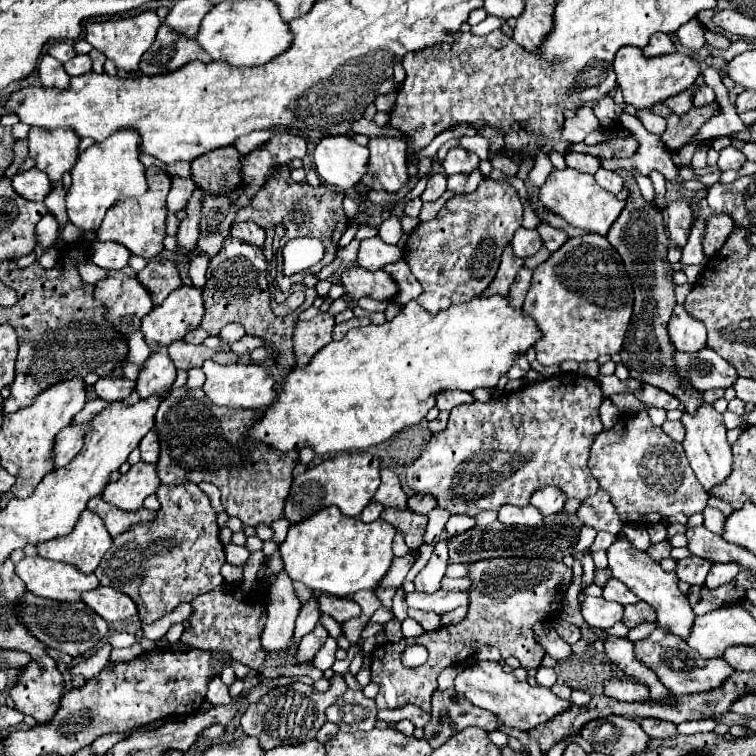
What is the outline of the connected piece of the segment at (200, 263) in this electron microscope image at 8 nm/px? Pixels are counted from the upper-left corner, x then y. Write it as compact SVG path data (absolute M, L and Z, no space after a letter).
M200 250L200 252L192 258L192 262L190 262L190 278L192 278L192 284L204 288L206 266L208 266L208 254Z

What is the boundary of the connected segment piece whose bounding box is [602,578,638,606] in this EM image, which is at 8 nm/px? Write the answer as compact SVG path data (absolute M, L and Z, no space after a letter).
M610 578L604 586L602 586L602 596L606 600L614 600L622 606L626 604L636 604L638 602L638 596L636 594L630 594L630 590L626 590L626 586L614 578Z

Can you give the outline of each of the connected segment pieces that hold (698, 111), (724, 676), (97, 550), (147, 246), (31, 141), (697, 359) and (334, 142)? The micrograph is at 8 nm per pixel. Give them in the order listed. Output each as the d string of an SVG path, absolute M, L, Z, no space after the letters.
M712 102L710 106L704 106L704 108L692 108L690 112L682 114L682 116L674 114L666 104L656 104L652 108L652 112L666 120L666 130L660 136L662 142L666 144L666 148L670 152L678 152L682 146L686 146L688 142L694 140L694 136L700 132L702 124L708 118L720 114L720 104Z
M654 630L648 638L638 640L634 644L634 648L636 648L638 658L656 672L660 682L678 696L690 696L690 694L714 690L714 688L722 686L722 682L726 682L732 676L730 666L722 658L702 660L700 654L696 650L692 650L680 636L664 634L662 630Z
M84 510L68 536L40 542L38 554L48 560L72 564L78 570L90 574L96 570L100 558L104 556L110 544L112 538L104 530L102 520L94 512Z
M150 166L146 168L146 180L148 180L148 190L140 198L126 198L118 200L108 212L102 222L102 226L96 232L96 238L102 242L118 242L126 246L132 254L142 256L142 258L154 258L162 252L162 240L166 236L166 196L170 190L170 176L156 168Z
M30 130L28 134L28 156L36 162L36 168L46 172L50 184L56 186L64 172L68 172L78 158L78 142L80 138L72 130L54 130L54 134L46 134L46 130Z
M702 348L694 354L676 352L672 358L676 362L678 376L690 380L692 388L698 392L706 392L712 388L726 390L734 384L734 378L738 378L734 368L710 348Z
M328 136L314 148L316 174L324 184L336 186L338 190L348 190L358 182L362 170L366 170L366 158L368 148L350 136Z

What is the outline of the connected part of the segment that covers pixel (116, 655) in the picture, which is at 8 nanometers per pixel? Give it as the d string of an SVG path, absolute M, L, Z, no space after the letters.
M134 644L132 648L124 648L124 650L114 648L112 654L110 654L110 662L114 662L114 664L118 664L118 662L130 662L130 660L138 658L140 654L142 654L142 648L138 644Z

